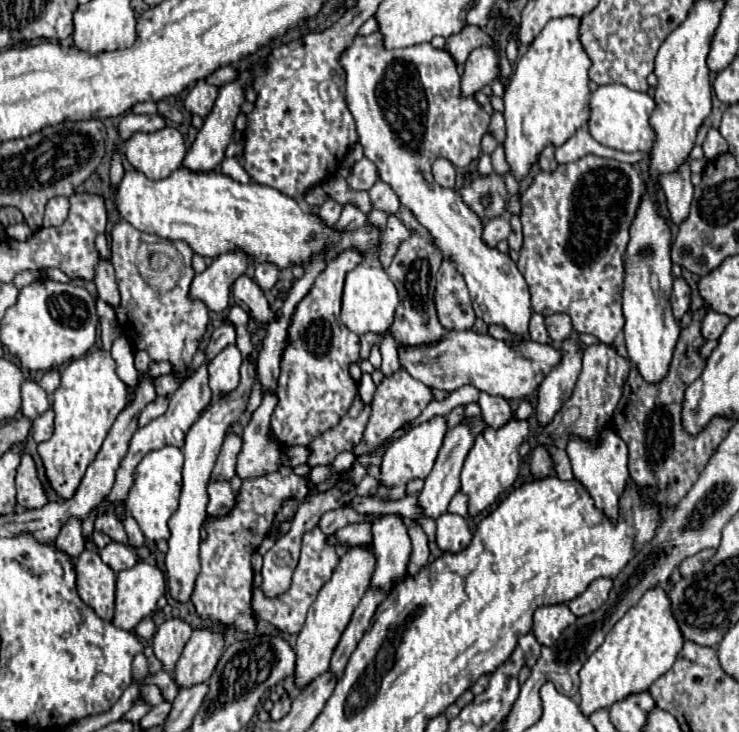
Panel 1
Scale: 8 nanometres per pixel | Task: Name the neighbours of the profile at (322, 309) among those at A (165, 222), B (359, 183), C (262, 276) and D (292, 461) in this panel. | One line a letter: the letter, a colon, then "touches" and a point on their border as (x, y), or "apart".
A: touches (347, 249)
B: apart
C: apart
D: touches (296, 445)

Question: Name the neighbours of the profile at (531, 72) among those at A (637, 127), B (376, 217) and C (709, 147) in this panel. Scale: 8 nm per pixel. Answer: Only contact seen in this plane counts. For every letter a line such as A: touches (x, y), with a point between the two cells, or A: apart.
A: touches (588, 109)
B: apart
C: apart

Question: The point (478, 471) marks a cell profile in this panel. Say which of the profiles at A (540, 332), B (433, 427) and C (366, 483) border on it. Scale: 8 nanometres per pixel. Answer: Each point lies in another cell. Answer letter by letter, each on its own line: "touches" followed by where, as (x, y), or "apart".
A: apart
B: apart
C: apart

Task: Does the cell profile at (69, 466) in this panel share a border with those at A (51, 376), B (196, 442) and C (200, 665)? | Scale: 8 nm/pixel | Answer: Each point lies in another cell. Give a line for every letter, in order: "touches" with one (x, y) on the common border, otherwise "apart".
A: touches (59, 382)
B: apart
C: apart

